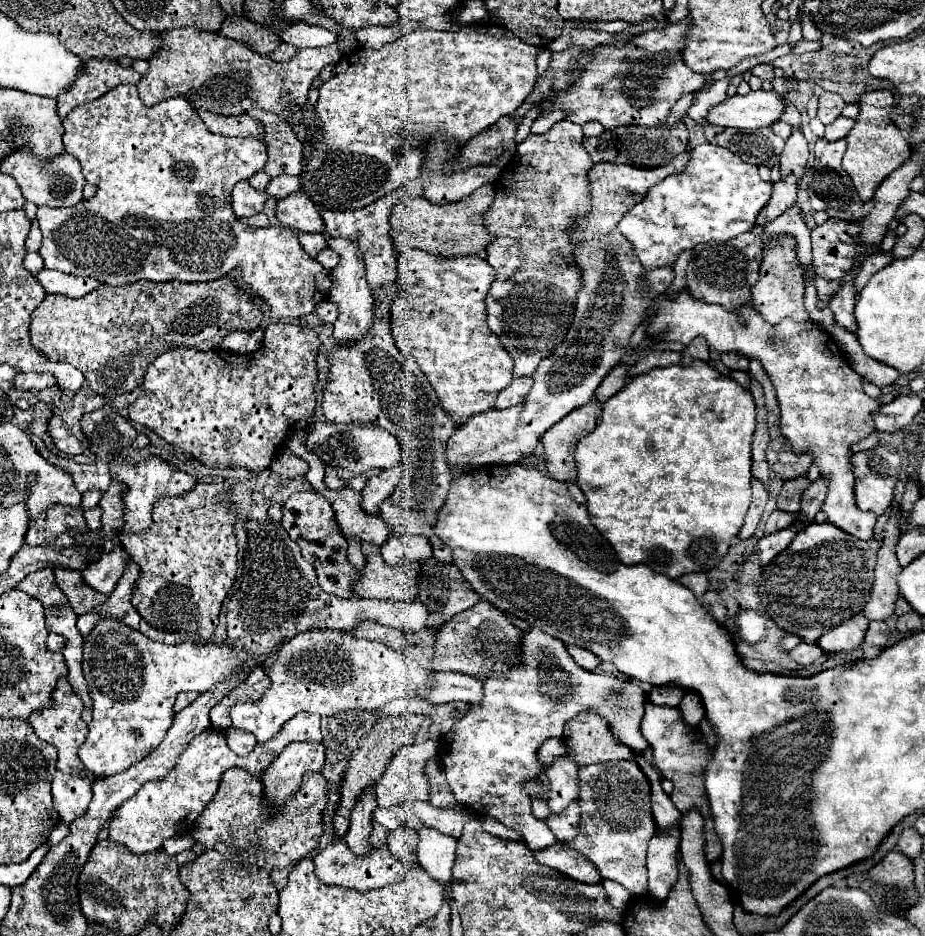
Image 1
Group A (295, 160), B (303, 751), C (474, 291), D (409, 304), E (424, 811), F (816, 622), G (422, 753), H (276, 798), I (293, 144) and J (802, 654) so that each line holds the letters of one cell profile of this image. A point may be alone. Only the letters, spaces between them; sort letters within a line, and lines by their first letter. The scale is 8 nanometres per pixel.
A I
B H
C D
E
F
G
J

